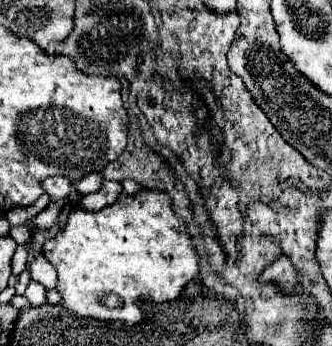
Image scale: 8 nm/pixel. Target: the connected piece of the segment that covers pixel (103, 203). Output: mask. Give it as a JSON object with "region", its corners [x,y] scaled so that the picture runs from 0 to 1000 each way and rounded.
{"region":[[[310,517],[304,529],[304,546],[286,552],[286,558],[268,558],[268,564],[250,564],[232,592],[214,592],[214,598],[244,598],[244,604],[268,604],[268,610],[292,610],[292,604],[310,604],[334,587],[352,581],[358,558],[364,558],[364,529],[352,523],[322,523]]]}

